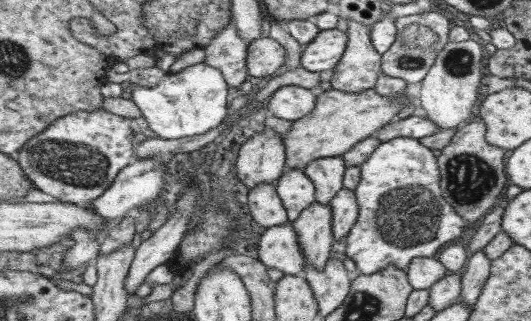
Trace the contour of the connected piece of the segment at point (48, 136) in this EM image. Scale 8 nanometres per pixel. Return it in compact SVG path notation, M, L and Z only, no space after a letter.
M104 110L67 113L33 135L17 151L23 175L37 189L69 204L82 204L98 198L110 187L123 167L134 159L131 117Z

